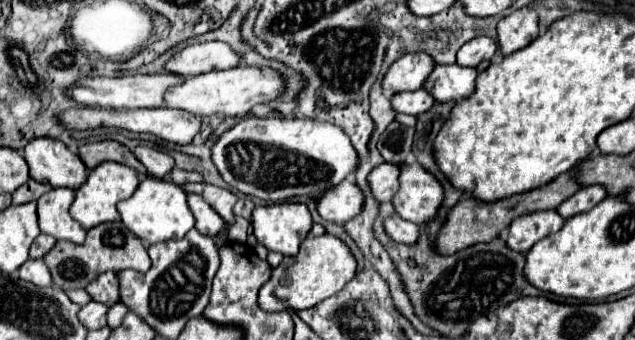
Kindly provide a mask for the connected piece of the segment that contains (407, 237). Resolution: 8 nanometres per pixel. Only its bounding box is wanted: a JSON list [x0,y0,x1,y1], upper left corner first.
[385,215,419,245]

